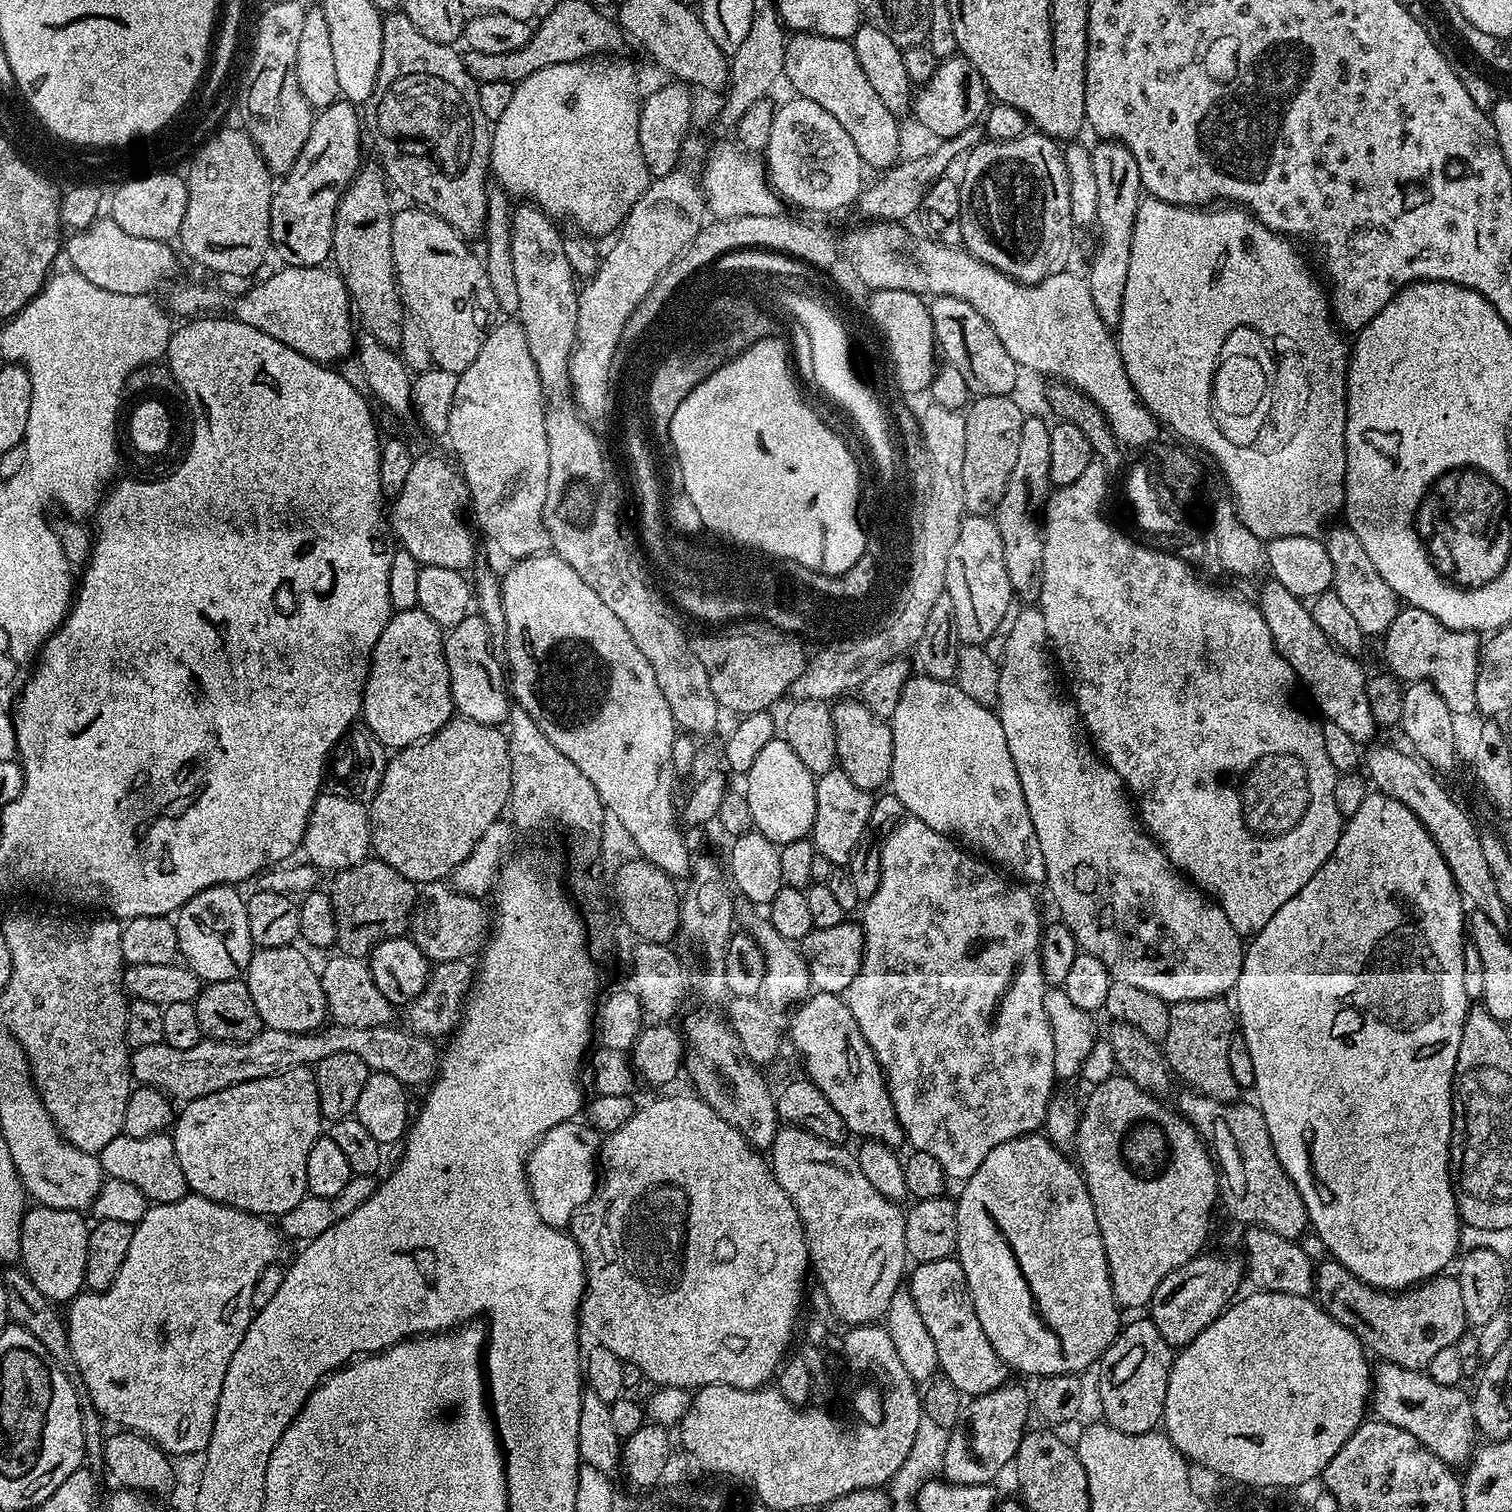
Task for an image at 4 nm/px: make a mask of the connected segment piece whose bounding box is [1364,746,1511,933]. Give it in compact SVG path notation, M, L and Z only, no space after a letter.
M1376 746L1364 756L1364 766L1369 781L1373 787L1385 796L1402 802L1435 840L1439 852L1450 866L1451 876L1458 885L1461 895L1475 908L1490 918L1498 930L1507 933L1510 928L1509 909L1506 908L1495 889L1494 878L1490 866L1483 854L1481 831L1476 828L1467 812L1452 798L1441 782L1415 755L1406 753L1392 746Z

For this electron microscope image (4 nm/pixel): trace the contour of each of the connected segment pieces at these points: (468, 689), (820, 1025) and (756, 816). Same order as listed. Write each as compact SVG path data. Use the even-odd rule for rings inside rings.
M469 614L458 626L447 629L444 638L444 657L446 670L450 674L450 694L452 707L463 719L482 722L483 724L503 725L510 711L510 688L506 683L506 668L498 657L492 653L493 632L486 626L479 614Z
M813 991L795 1005L792 1014L792 1044L804 1059L807 1079L842 1114L845 1129L865 1141L876 1140L893 1150L899 1149L906 1137L888 1093L888 1084L878 1058L874 1058L874 1050L870 1050L866 1038L862 1038L862 1030L858 1030L858 1022L854 1022L854 1014L850 1014L847 999L835 992Z
M783 738L766 742L764 749L758 754L754 766L746 773L748 785L742 788L744 796L750 802L752 827L770 842L778 846L798 842L811 833L816 813L816 781L817 777L806 770L798 754L790 750Z

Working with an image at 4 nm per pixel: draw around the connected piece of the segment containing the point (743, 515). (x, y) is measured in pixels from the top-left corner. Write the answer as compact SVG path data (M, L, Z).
M769 338L752 344L727 364L722 365L716 372L710 373L696 388L690 390L690 394L682 399L682 404L678 406L673 421L670 422L668 436L670 448L676 451L676 464L680 467L677 468L678 475L686 482L691 508L700 511L700 514L709 516L713 527L725 534L731 534L732 540L755 542L758 548L768 548L770 558L776 557L787 562L798 562L822 574L840 575L846 571L849 564L858 561L858 558L863 556L867 546L867 535L862 527L862 522L860 526L861 517L858 515L858 501L862 496L860 468L856 465L851 450L844 445L843 438L838 433L831 432L820 421L819 414L800 397L800 392L796 389L796 380L792 377L792 368L788 365L788 352L784 349L783 342L776 339Z

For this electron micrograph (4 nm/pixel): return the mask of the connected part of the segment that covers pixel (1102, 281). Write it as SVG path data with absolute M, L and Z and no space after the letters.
M1100 140L1091 145L1094 182L1098 186L1098 210L1095 227L1100 228L1100 245L1092 256L1092 265L1086 271L1090 299L1098 318L1110 330L1120 327L1122 302L1126 294L1126 274L1130 274L1130 246L1136 221L1136 211L1142 199L1138 164L1134 156L1119 140Z

